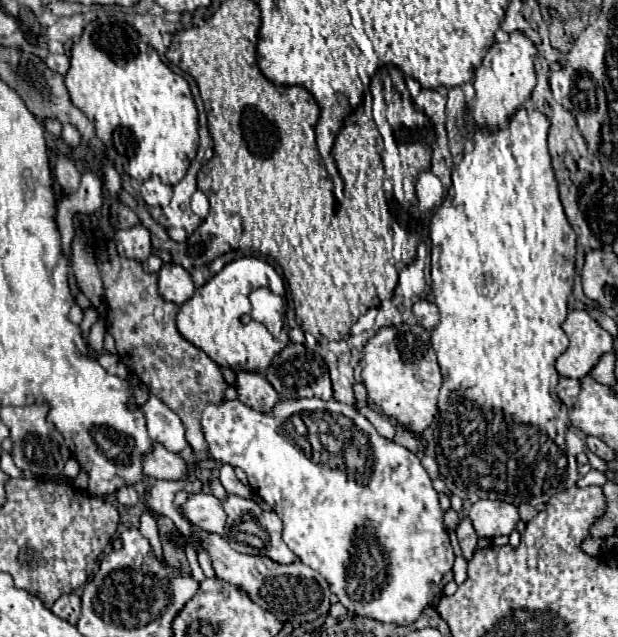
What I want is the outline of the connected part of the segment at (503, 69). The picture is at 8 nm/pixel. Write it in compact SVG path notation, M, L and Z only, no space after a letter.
M520 30L512 32L508 42L494 42L484 56L482 64L476 68L474 88L476 98L470 106L470 122L472 126L488 126L488 128L504 128L508 118L526 102L536 86L536 46L534 42L522 34Z

